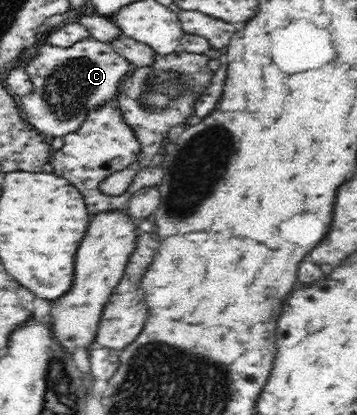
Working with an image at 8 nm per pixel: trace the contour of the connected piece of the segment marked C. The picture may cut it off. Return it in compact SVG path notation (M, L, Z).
M94 38L81 40L70 48L54 46L43 40L37 46L38 55L24 66L32 83L32 92L20 96L19 109L22 118L47 139L64 137L82 128L88 114L114 99L121 80L136 67L110 45Z

